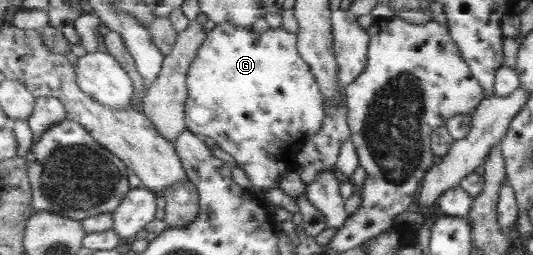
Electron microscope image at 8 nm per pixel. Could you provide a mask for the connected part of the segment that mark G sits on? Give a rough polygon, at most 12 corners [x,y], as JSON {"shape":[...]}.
{"shape":[[216,24],[187,128],[280,187],[324,128],[299,33]]}

